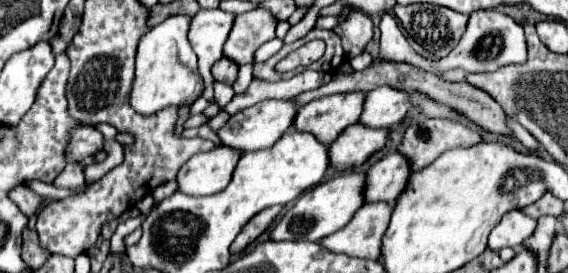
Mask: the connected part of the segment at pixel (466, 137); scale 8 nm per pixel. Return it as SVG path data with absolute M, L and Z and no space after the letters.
M424 119L418 125L412 123L406 129L402 143L398 145L398 153L408 159L410 171L420 171L444 151L454 147L472 147L480 141L480 129L472 129L448 119Z

